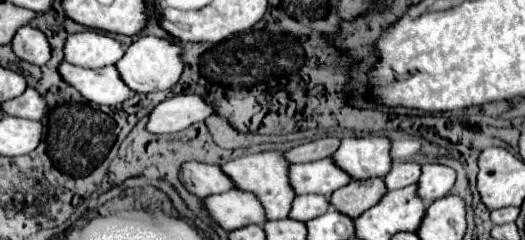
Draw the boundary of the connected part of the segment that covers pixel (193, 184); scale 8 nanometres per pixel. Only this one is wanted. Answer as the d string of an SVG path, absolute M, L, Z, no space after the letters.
M185 162L181 166L181 180L189 188L189 192L207 198L211 194L221 194L235 188L235 182L223 172L221 166L201 164L201 162Z

